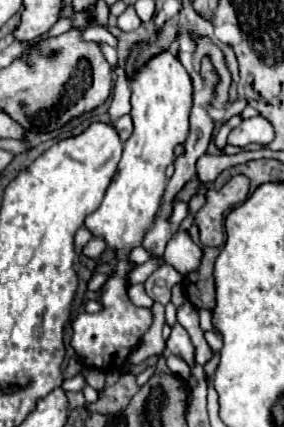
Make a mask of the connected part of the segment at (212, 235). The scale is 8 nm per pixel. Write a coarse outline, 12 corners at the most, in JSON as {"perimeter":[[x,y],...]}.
{"perimeter":[[249,180],[209,190],[195,224],[205,246],[223,244],[225,216],[249,198]]}

